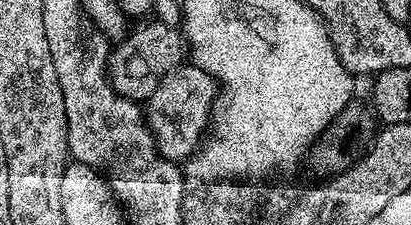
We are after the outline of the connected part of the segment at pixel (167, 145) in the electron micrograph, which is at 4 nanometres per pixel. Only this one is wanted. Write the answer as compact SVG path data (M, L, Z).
M184 64L161 80L157 92L153 92L153 96L148 98L145 103L145 117L147 127L155 135L155 145L158 146L159 153L163 157L170 162L179 164L190 158L199 149L208 133L209 123L212 121L211 108L215 105L216 97L217 83L215 79L209 76L209 72L205 72L201 67L194 64Z

